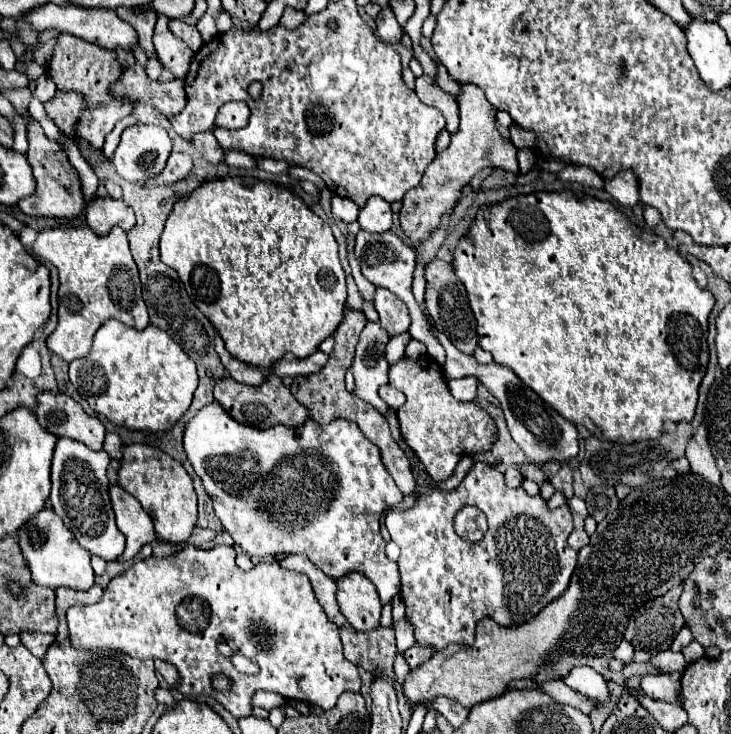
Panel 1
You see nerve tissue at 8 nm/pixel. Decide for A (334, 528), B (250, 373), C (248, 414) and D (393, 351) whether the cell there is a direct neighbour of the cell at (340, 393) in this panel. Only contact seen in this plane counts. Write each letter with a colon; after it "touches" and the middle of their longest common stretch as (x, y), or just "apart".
A: touches (370, 440)
B: apart
C: touches (299, 402)
D: apart

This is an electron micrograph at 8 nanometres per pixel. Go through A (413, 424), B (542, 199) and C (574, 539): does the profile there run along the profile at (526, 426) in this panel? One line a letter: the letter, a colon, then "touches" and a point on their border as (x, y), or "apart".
A: touches (444, 373)
B: touches (535, 392)
C: apart

